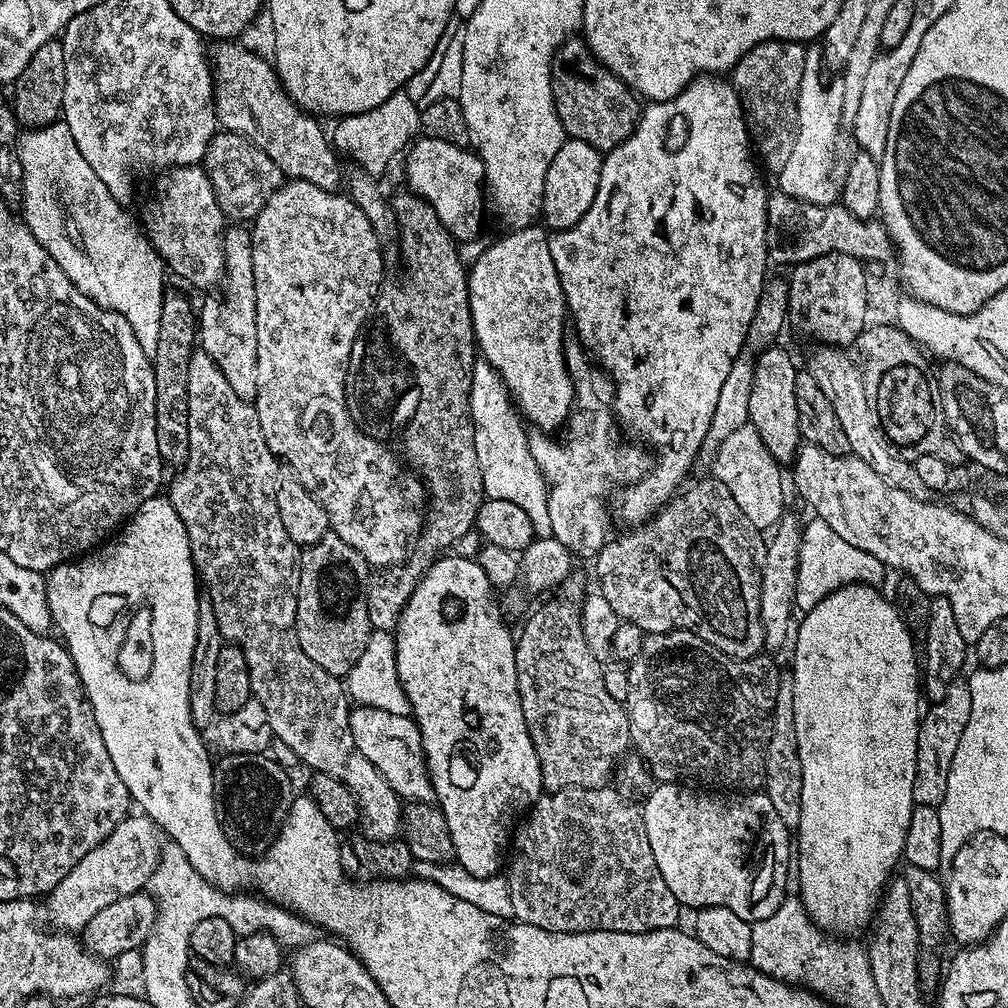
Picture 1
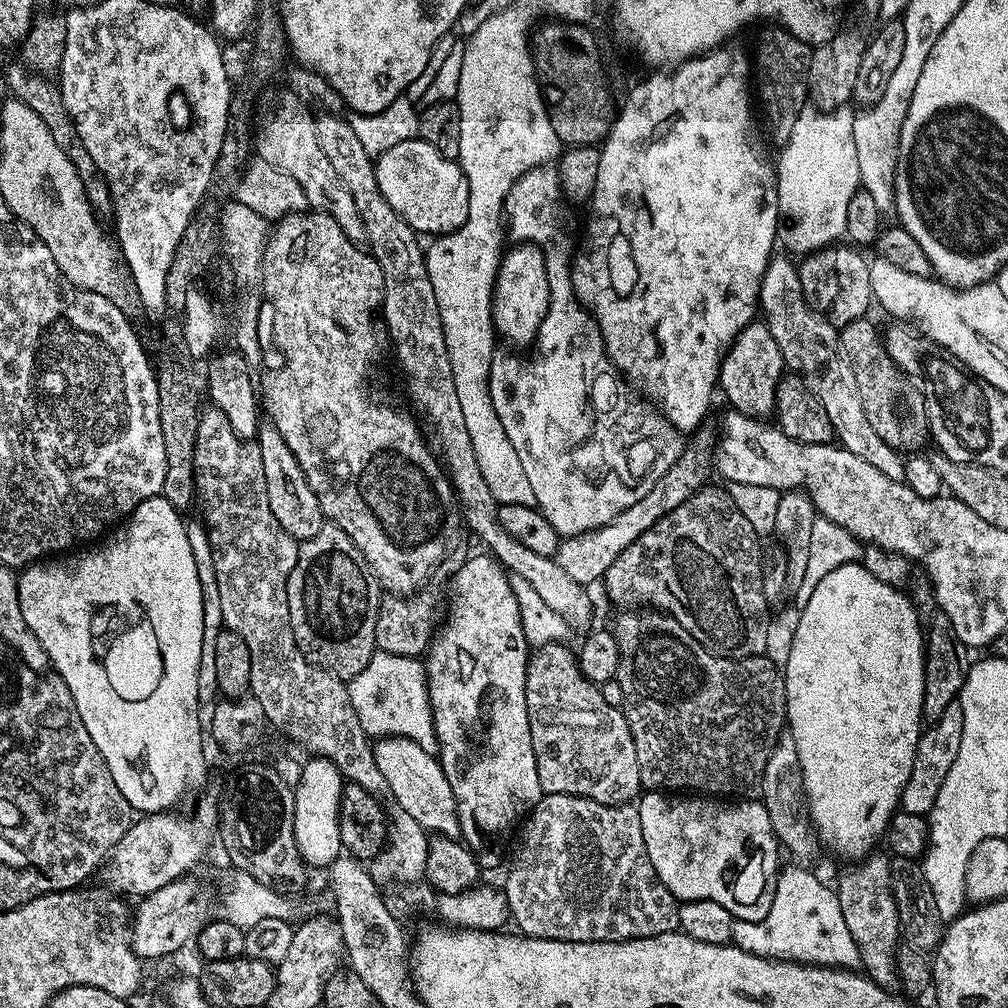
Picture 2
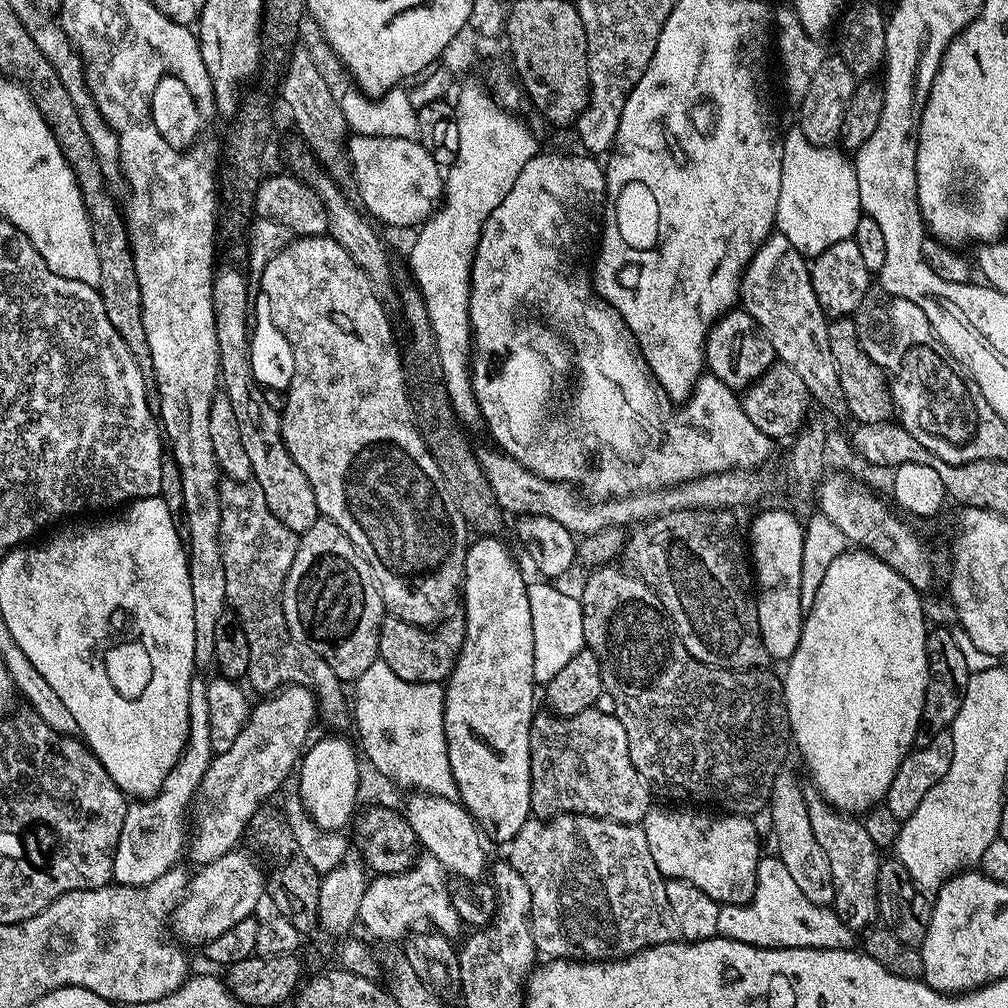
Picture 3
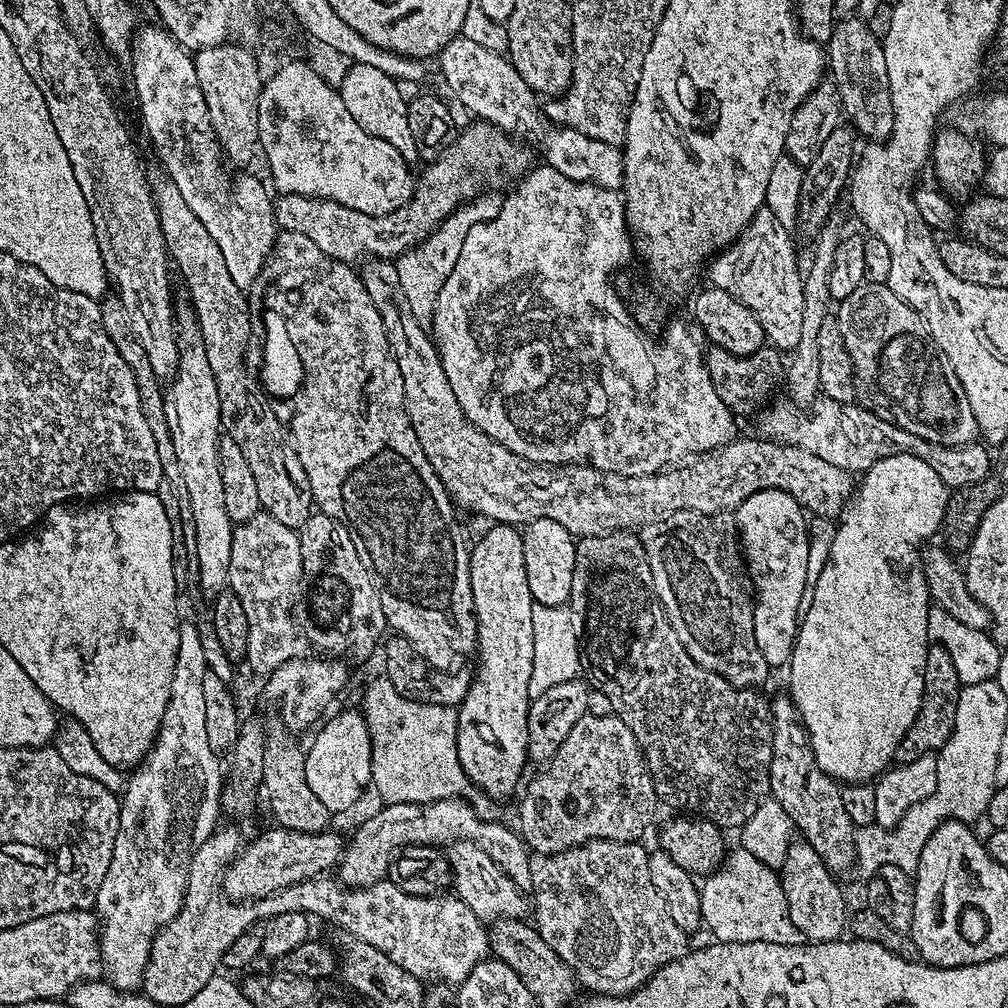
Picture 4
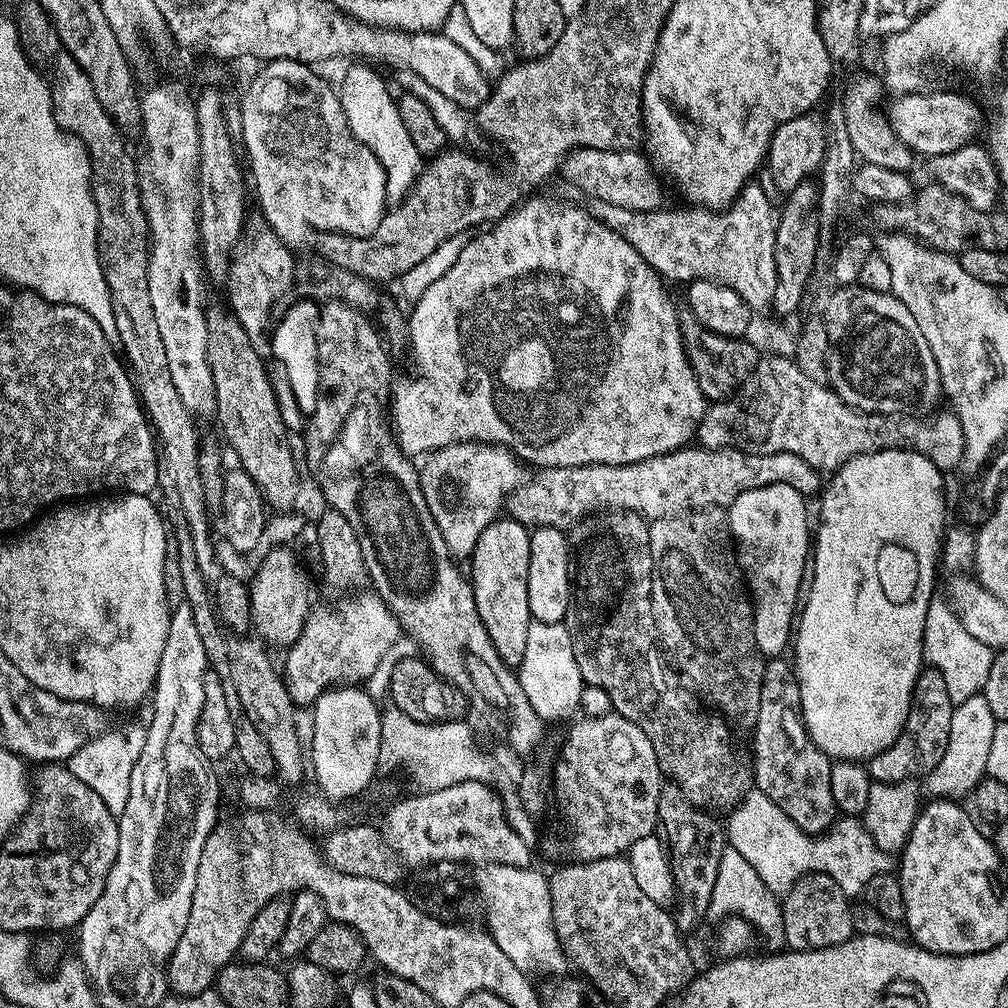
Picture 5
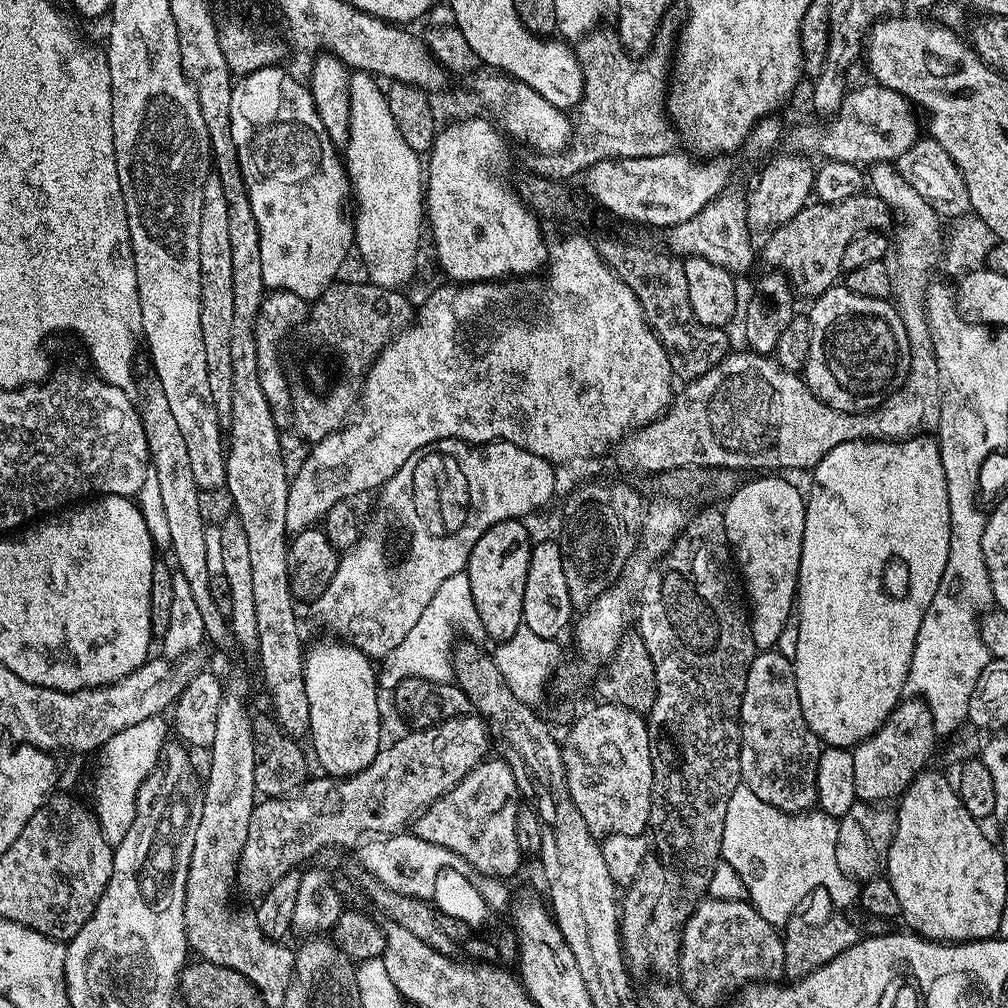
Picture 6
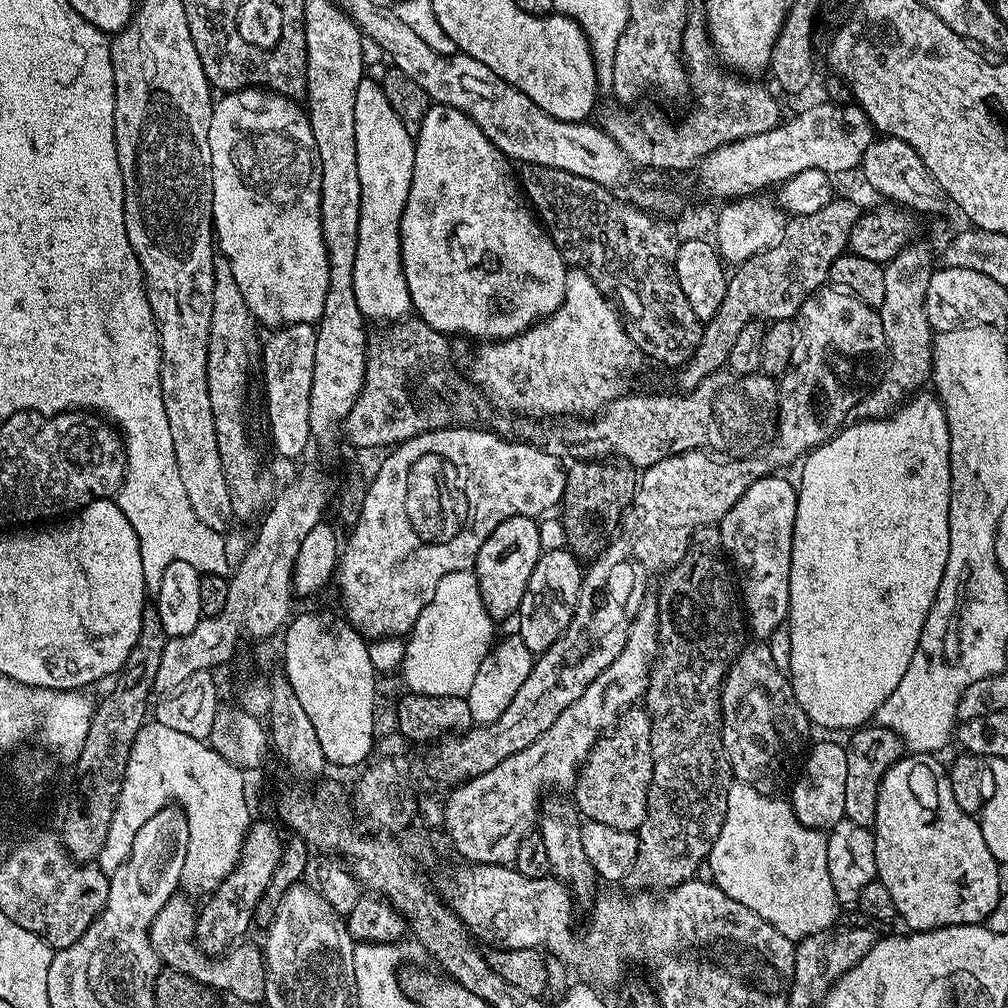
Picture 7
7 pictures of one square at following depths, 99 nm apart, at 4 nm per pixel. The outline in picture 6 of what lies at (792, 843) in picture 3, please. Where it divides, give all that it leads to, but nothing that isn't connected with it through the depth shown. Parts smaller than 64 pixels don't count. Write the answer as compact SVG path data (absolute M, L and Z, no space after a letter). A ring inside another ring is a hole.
M815 888L794 909L788 923L783 925L782 935L787 975L792 978L803 978L826 962L838 958L842 950L850 950L850 946L854 946L858 939L858 929L847 915L834 910L830 894L825 888Z

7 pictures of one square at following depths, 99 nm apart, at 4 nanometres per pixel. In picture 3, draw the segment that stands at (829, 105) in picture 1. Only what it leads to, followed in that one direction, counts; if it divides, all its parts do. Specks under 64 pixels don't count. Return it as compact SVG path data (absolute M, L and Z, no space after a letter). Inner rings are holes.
M803 132L783 133L782 136L782 190L778 190L776 207L776 228L779 235L790 241L790 246L806 258L830 250L834 242L851 240L861 218L860 199L858 198L858 178L853 161L839 147L811 144Z

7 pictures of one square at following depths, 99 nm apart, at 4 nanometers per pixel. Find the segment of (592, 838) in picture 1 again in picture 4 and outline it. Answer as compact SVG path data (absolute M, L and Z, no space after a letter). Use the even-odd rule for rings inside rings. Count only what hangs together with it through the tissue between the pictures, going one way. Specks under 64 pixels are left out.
M587 840L586 843L565 852L550 854L549 856L539 854L532 856L530 872L533 874L533 884L530 889L530 896L534 901L534 916L536 912L534 927L540 932L540 937L546 942L546 946L550 946L550 950L554 950L554 954L558 954L558 958L562 958L562 962L566 962L566 966L572 968L577 981L583 987L585 984L591 993L604 996L624 996L627 992L642 988L661 966L682 958L690 951L690 944L688 944L688 940L690 940L689 933L682 931L678 926L678 922L674 922L674 918L670 918L666 898L662 898L662 894L658 894L658 890L654 890L654 882L650 882L650 870L648 869L649 849L647 847L643 848L642 845L643 843L631 840Z

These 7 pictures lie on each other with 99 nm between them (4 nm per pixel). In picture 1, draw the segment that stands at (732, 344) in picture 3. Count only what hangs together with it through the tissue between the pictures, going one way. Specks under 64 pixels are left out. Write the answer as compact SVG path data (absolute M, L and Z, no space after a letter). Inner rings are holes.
M770 347L757 355L754 382L750 386L748 423L754 426L754 430L758 430L766 450L770 450L777 464L788 466L793 463L802 443L802 425L798 418L798 402L796 401L798 365L792 361L791 354L780 347Z

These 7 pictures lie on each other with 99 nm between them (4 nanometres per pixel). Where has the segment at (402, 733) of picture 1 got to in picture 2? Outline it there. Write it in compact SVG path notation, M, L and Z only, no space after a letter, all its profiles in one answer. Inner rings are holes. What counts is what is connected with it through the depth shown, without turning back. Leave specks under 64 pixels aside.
M385 736L372 744L374 762L386 778L386 786L395 807L406 810L424 831L438 836L460 836L460 823L456 813L454 790L446 782L446 774L440 769L440 761L433 753L427 752L418 743L406 737Z

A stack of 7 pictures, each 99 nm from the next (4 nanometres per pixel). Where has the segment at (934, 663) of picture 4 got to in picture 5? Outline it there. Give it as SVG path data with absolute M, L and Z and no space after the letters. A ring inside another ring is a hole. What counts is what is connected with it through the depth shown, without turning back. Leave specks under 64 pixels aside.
M925 667L916 679L912 705L898 738L889 748L882 750L882 754L867 761L868 774L873 781L878 784L893 784L927 777L928 773L934 770L934 766L938 766L942 754L946 754L946 742L950 742L950 718L953 707L942 674L938 674L936 668Z

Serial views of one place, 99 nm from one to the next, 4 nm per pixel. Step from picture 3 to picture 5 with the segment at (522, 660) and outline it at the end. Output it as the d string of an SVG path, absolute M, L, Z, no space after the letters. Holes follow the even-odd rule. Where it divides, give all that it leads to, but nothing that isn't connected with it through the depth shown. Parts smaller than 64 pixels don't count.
M497 518L478 538L470 557L470 583L482 626L494 642L494 650L509 668L519 669L522 654L526 654L526 630L532 625L528 601L528 571L530 570L530 532L511 518Z

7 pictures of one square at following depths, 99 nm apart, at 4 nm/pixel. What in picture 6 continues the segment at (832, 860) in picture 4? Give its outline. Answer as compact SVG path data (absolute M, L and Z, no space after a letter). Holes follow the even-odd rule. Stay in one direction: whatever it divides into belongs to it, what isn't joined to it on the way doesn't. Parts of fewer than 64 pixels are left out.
M760 650L750 662L746 686L740 703L740 778L743 787L754 790L762 802L783 812L804 814L817 807L816 775L822 751L822 741L810 730L798 702L796 669L780 650Z

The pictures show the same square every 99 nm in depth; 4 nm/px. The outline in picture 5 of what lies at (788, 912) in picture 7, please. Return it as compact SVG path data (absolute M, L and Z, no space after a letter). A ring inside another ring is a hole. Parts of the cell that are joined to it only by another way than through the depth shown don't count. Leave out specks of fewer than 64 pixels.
M753 790L731 809L728 818L727 843L738 850L754 870L758 870L758 878L762 878L775 894L787 894L803 876L821 872L834 878L845 896L856 898L859 892L861 895L867 889L874 874L892 872L894 868L893 853L883 852L870 838L863 819L855 816L841 815L827 832L811 836L803 832L773 800L766 798L766 794Z

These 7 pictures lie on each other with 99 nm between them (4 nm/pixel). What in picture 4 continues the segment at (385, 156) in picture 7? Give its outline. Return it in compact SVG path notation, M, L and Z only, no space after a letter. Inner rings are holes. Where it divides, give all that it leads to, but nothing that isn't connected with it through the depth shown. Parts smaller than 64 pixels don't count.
M353 63L338 91L342 102L346 102L346 110L350 110L350 118L354 118L362 130L374 138L382 138L382 142L390 142L390 146L394 146L404 160L412 162L417 159L414 134L410 134L408 101L398 94L398 83L389 74L384 74L375 66Z

